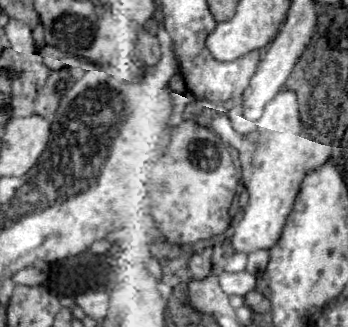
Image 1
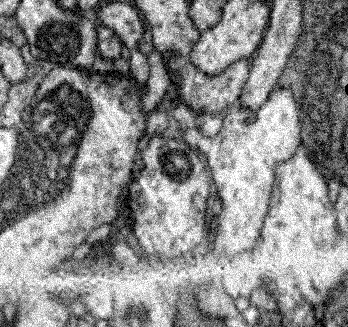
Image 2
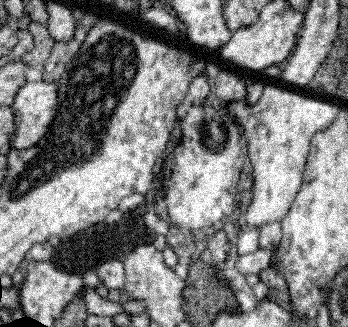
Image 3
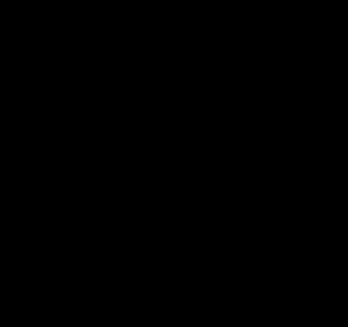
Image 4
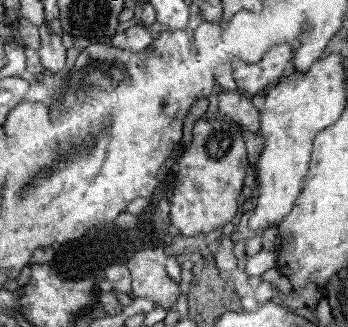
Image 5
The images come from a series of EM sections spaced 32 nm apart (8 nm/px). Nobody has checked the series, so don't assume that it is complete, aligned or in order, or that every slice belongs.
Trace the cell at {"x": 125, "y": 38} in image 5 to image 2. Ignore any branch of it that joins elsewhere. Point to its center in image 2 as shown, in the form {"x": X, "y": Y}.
{"x": 105, "y": 67}

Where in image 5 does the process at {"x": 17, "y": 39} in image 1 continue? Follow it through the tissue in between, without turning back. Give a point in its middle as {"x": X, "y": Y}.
{"x": 53, "y": 54}

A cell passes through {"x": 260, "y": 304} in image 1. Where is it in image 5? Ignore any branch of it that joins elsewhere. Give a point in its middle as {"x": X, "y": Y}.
{"x": 278, "y": 280}

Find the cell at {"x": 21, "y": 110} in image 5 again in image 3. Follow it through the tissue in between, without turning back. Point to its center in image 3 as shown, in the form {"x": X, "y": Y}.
{"x": 36, "y": 104}

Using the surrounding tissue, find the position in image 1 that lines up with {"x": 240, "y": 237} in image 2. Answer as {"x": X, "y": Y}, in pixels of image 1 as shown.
{"x": 261, "y": 232}

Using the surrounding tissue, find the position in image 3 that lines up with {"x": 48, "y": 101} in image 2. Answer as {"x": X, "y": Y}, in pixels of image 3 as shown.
{"x": 91, "y": 56}

